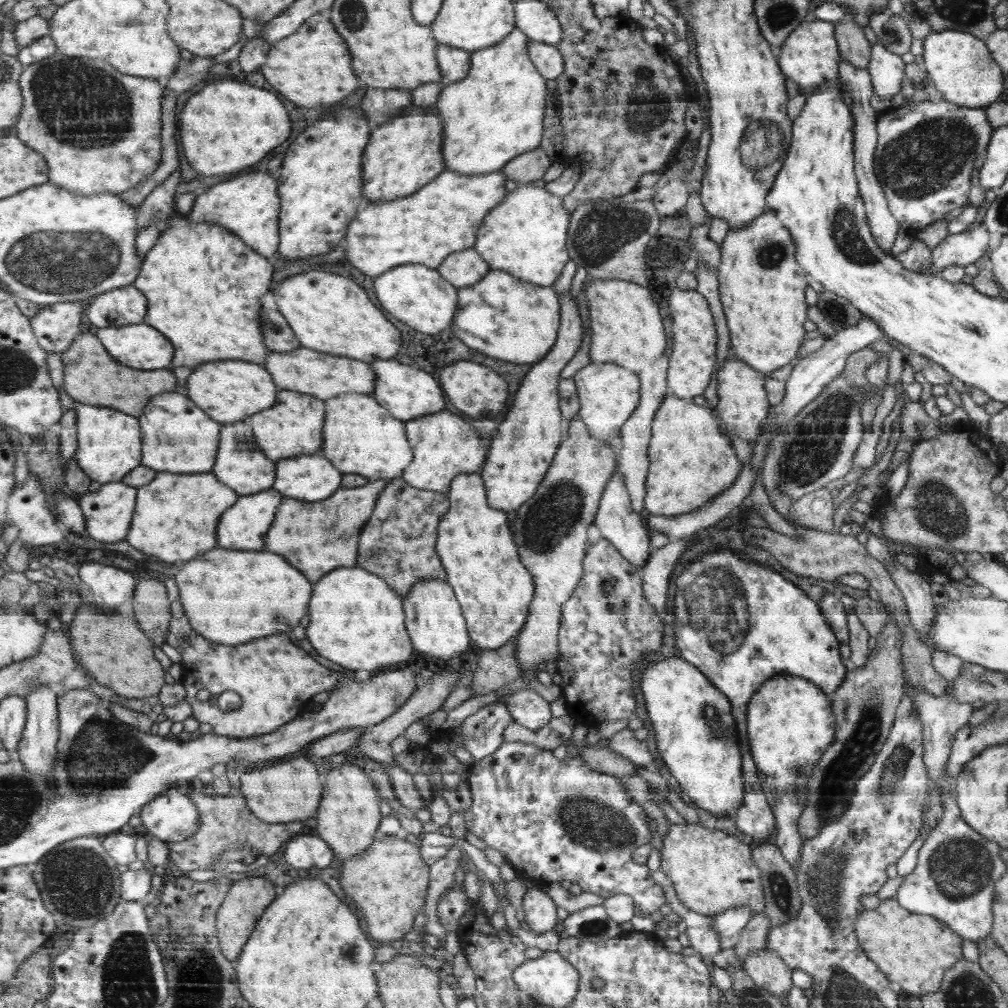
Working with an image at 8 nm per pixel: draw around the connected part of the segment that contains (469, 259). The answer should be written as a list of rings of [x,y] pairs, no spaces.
[[[472,248],[448,256],[448,260],[444,260],[444,264],[440,264],[438,268],[438,272],[444,272],[444,276],[448,276],[452,284],[456,284],[456,288],[476,284],[488,274],[489,270],[490,265],[487,261],[482,260],[478,252]]]

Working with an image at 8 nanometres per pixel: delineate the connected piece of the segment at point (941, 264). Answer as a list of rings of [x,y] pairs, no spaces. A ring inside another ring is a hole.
[[[980,224],[969,231],[948,234],[932,251],[932,268],[928,273],[938,274],[950,265],[968,266],[984,256],[989,248],[989,232]]]

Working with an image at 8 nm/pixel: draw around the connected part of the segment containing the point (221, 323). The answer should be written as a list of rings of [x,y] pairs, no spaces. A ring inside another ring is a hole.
[[[179,213],[166,230],[154,250],[145,258],[143,271],[135,285],[151,301],[152,308],[145,322],[160,328],[160,332],[164,332],[176,344],[178,354],[172,369],[178,366],[196,369],[216,360],[246,360],[264,366],[272,350],[267,347],[263,332],[260,332],[258,300],[270,290],[272,284],[274,270],[268,260],[229,228],[222,224],[195,222],[191,220],[190,213]]]

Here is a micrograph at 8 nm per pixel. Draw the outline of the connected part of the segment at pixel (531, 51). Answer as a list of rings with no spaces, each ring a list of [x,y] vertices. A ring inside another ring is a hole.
[[[528,40],[528,55],[548,80],[558,79],[566,70],[566,61],[556,45]]]

